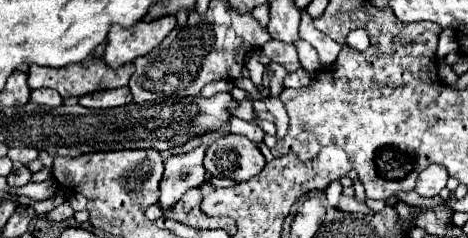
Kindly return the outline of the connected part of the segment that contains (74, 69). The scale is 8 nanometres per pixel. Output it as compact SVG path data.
M99 44L83 62L69 64L65 68L45 68L45 66L31 64L31 68L29 68L29 88L55 88L63 98L69 98L69 96L85 96L85 94L97 92L97 90L127 86L127 82L133 74L133 64L123 64L117 70L111 70L103 62L103 48L105 48L105 44Z

